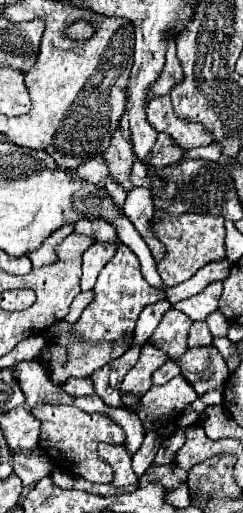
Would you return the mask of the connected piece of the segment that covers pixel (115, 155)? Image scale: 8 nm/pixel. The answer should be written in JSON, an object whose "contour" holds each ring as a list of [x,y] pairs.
{"contour":[[[121,128],[113,134],[111,138],[111,146],[109,150],[103,154],[103,158],[107,158],[107,166],[109,166],[109,176],[125,190],[125,194],[129,192],[129,188],[133,188],[133,182],[129,178],[131,174],[131,166],[133,166],[133,150],[129,146],[129,142],[123,138]]]}

